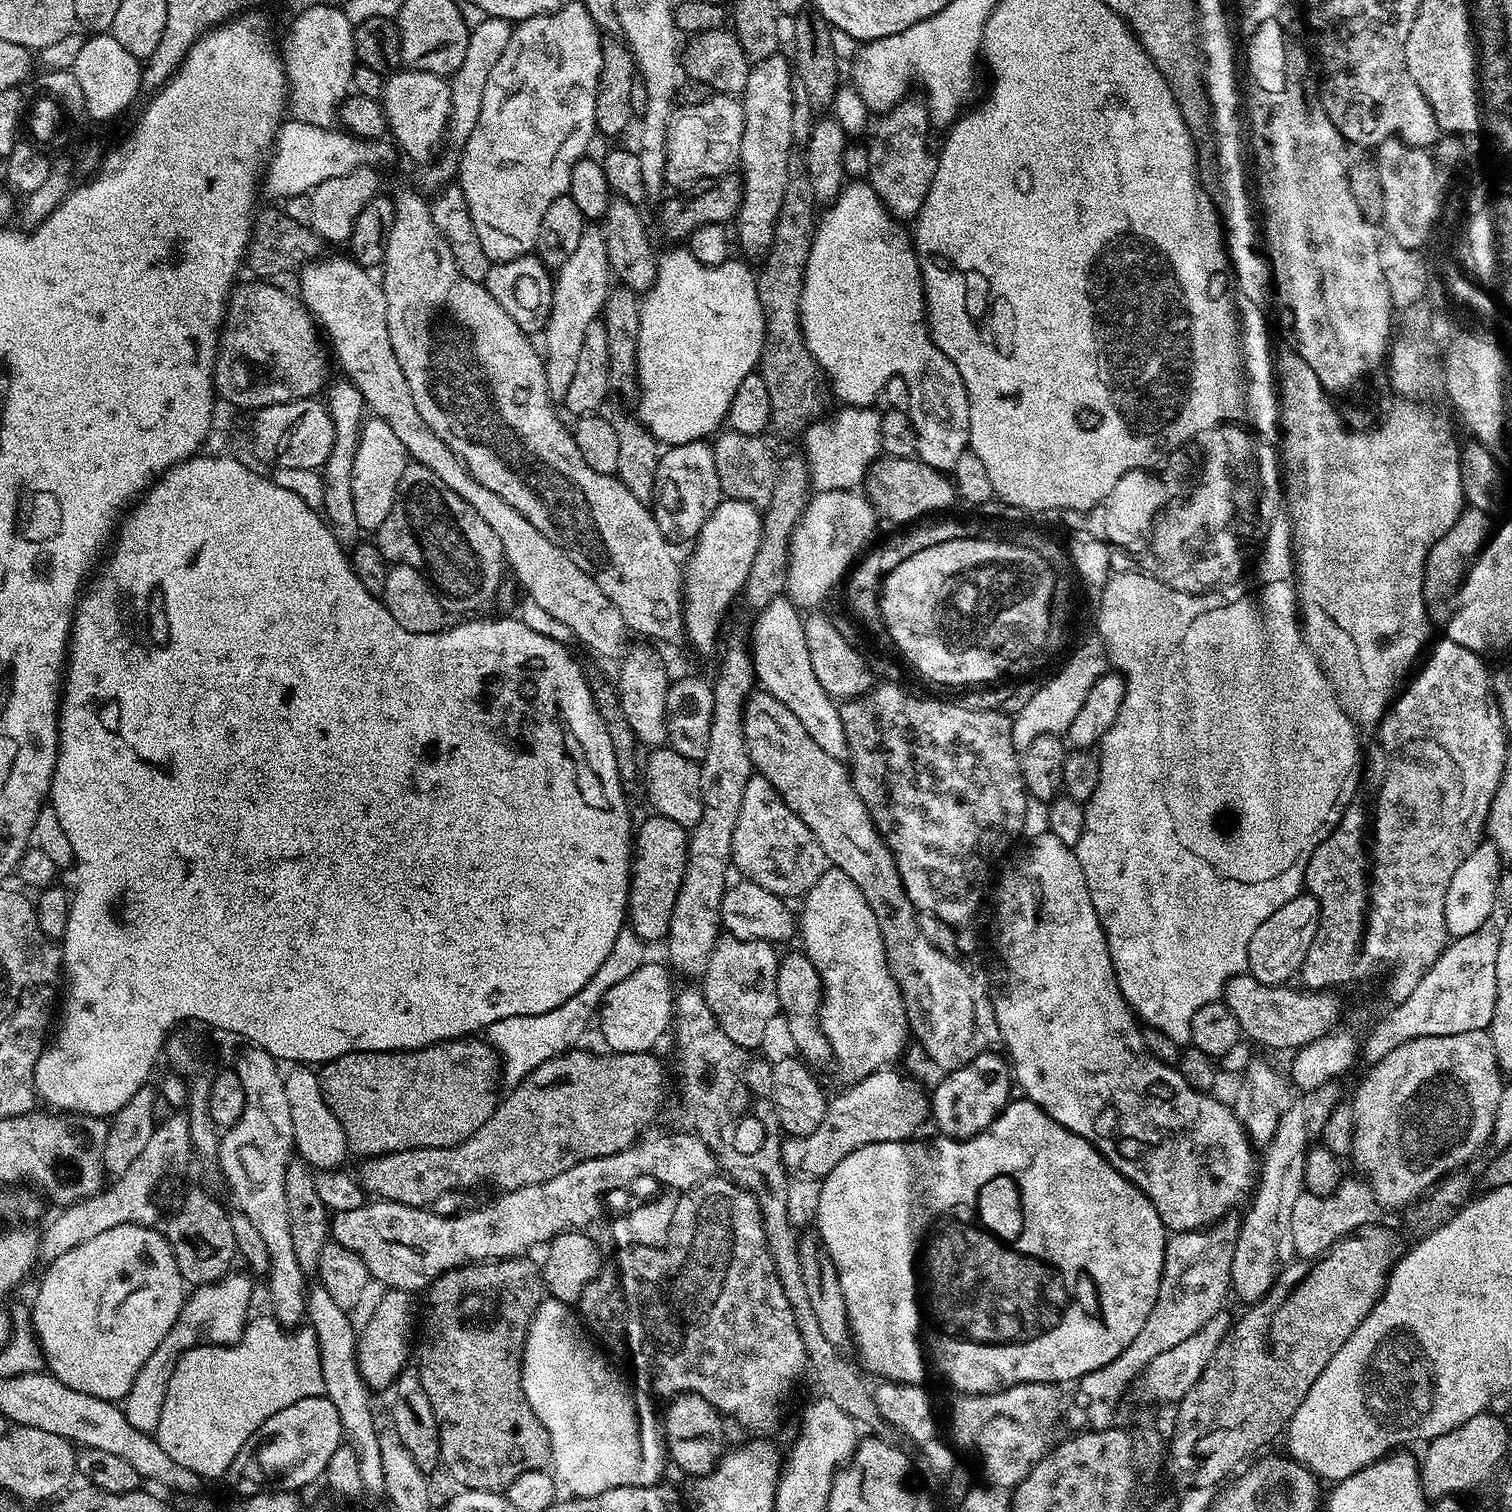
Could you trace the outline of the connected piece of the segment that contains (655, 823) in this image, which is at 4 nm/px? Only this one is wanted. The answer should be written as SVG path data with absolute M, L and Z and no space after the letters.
M655 814L649 815L649 817L649 820L642 821L640 829L637 827L634 832L634 847L630 857L630 875L628 878L628 910L626 913L627 923L634 930L634 934L638 934L638 938L645 942L651 942L651 940L663 941L667 937L668 927L670 926L670 914L674 914L674 901L678 898L678 890L682 886L682 874L686 870L689 838L689 833L682 826L678 826L678 822L670 822L670 818Z

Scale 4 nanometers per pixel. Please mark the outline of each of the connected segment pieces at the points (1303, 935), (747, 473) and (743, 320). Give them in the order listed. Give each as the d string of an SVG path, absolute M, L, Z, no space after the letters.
M1307 894L1290 898L1286 906L1274 910L1274 914L1254 930L1254 938L1250 938L1247 975L1266 986L1277 986L1280 972L1299 973L1310 950L1310 942L1314 942L1314 934L1318 934L1319 921L1320 907L1316 899Z
M724 430L715 437L712 449L721 493L729 500L741 500L747 504L753 504L758 510L767 508L770 498L774 498L778 471L776 444L768 434L755 436Z
M672 246L669 252L659 253L657 277L639 301L636 375L640 398L638 419L661 445L711 437L725 423L730 402L734 402L734 390L738 390L742 378L757 371L764 345L764 311L753 269L751 272L743 264L745 261L740 260L729 258L721 265L703 264L684 246Z

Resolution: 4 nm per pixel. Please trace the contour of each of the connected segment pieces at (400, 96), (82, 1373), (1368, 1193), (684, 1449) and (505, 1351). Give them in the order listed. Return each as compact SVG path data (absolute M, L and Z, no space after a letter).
M397 70L384 80L382 103L391 139L397 145L402 144L410 159L417 160L420 166L427 165L437 155L436 147L446 140L450 118L449 81L429 72Z
M123 1224L110 1230L102 1230L102 1234L90 1238L90 1242L82 1242L82 1246L74 1246L74 1250L66 1250L62 1258L51 1261L40 1280L40 1289L36 1292L36 1301L30 1304L32 1310L32 1329L36 1332L36 1341L44 1352L46 1368L57 1380L61 1380L70 1390L82 1390L82 1394L94 1394L94 1398L102 1398L113 1402L123 1401L132 1389L134 1378L138 1378L138 1370L142 1370L142 1362L158 1350L158 1342L166 1338L166 1334L174 1326L178 1314L186 1299L186 1285L178 1270L178 1262L174 1262L174 1254L168 1245L168 1237L159 1227L147 1224Z
M1345 1178L1338 1190L1329 1196L1319 1196L1303 1191L1294 1205L1291 1225L1294 1232L1294 1250L1300 1258L1317 1258L1335 1246L1343 1238L1352 1235L1369 1223L1378 1212L1378 1205L1372 1187L1363 1178Z
M681 1392L678 1396L673 1396L667 1401L668 1409L662 1412L662 1431L666 1445L666 1456L669 1461L672 1460L684 1472L689 1472L689 1477L707 1476L716 1463L720 1461L721 1456L726 1451L724 1445L724 1423L725 1417L706 1398L702 1398L693 1392Z
M509 1258L506 1260L490 1260L487 1262L469 1262L458 1268L443 1272L427 1289L428 1317L424 1320L424 1333L420 1336L420 1364L418 1371L422 1378L422 1390L426 1390L426 1398L430 1398L430 1410L434 1410L434 1418L440 1427L440 1463L443 1471L448 1471L460 1483L461 1489L486 1490L503 1493L518 1478L527 1472L538 1472L547 1469L552 1462L552 1443L534 1410L530 1410L530 1402L526 1402L526 1394L522 1390L522 1374L520 1363L524 1357L524 1339L528 1337L528 1327L532 1316L538 1310L540 1301L545 1299L546 1289L542 1272L525 1258Z

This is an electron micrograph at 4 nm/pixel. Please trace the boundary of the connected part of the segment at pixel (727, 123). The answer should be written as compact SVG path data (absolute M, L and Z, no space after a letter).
M735 95L709 96L709 100L685 103L685 108L677 107L672 113L666 146L668 165L664 171L664 179L669 185L692 186L702 178L723 176L737 167L744 129L743 103Z

